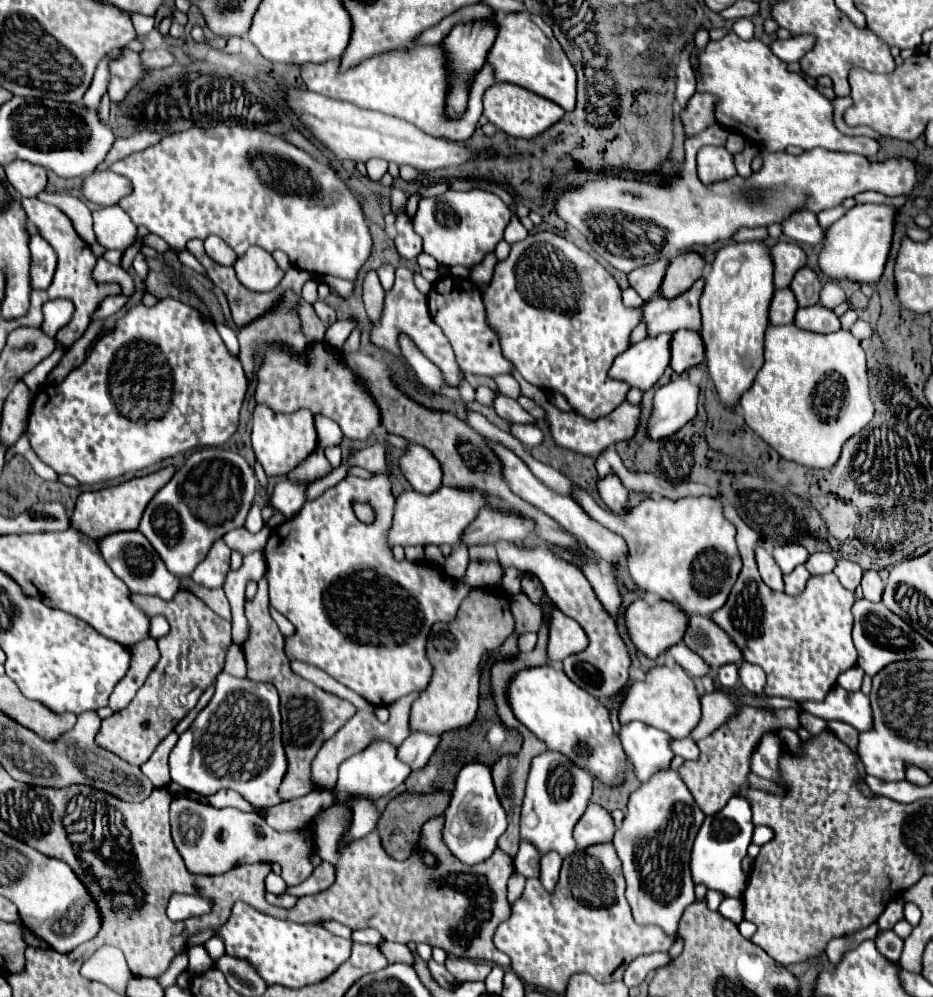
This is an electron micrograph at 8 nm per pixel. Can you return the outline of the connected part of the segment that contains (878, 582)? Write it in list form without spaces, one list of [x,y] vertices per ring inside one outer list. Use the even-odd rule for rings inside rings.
[[[868,571],[862,577],[862,591],[864,591],[864,599],[878,603],[882,601],[882,591],[884,591],[884,581],[880,579],[880,575],[876,571]]]

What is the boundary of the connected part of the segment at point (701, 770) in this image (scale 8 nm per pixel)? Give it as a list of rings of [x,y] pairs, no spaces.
[[[740,707],[740,713],[726,721],[712,735],[698,741],[700,757],[696,761],[686,761],[678,775],[686,783],[688,791],[694,795],[696,803],[706,815],[718,813],[734,793],[748,783],[750,773],[750,755],[758,745],[760,737],[766,731],[780,731],[782,727],[798,729],[798,711],[796,709],[756,709],[756,707]]]

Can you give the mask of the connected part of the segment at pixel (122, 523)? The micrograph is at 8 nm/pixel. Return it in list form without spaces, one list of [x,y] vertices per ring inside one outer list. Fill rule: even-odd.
[[[164,467],[156,473],[150,473],[144,477],[134,477],[130,481],[124,481],[124,483],[108,487],[108,489],[82,493],[78,497],[74,513],[72,513],[72,527],[78,529],[80,533],[90,535],[92,539],[100,539],[100,537],[106,537],[108,533],[116,533],[116,531],[136,531],[148,501],[154,497],[156,489],[162,489],[170,481],[172,473],[176,473],[176,467]]]

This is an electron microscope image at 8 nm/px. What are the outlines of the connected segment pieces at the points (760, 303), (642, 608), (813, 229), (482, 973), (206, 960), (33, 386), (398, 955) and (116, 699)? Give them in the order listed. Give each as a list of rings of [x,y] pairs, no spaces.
[[[766,241],[730,243],[718,249],[700,297],[706,365],[722,403],[736,405],[762,367],[768,307],[774,295],[772,255]]]
[[[636,599],[624,613],[626,625],[628,625],[628,633],[636,645],[636,649],[644,655],[648,655],[650,659],[658,659],[666,649],[670,649],[672,645],[680,643],[686,627],[688,627],[688,613],[684,613],[684,609],[680,609],[674,601],[658,601],[654,605],[650,605],[644,599]]]
[[[806,207],[794,211],[790,217],[784,217],[784,221],[780,221],[780,227],[784,237],[796,243],[810,243],[810,245],[822,243],[826,233],[826,229],[818,225],[816,213],[812,213]]]
[[[448,957],[446,959],[446,969],[460,981],[470,981],[470,979],[486,979],[486,975],[490,973],[490,965],[486,963],[476,963],[470,959],[462,959],[462,957]]]
[[[202,945],[190,947],[190,965],[188,965],[190,975],[202,975],[208,969],[212,969],[212,965],[214,965],[214,961],[208,957],[208,953]]]
[[[56,342],[56,349],[54,352],[44,359],[44,361],[40,361],[22,381],[28,385],[28,389],[30,391],[38,391],[44,383],[46,383],[46,377],[48,377],[48,373],[58,365],[58,362],[62,358],[62,355],[66,352],[66,349],[62,347],[62,345]]]
[[[384,941],[384,943],[380,943],[380,947],[382,947],[382,953],[388,957],[390,963],[406,963],[406,965],[414,965],[416,963],[416,957],[408,949],[408,945]]]
[[[154,639],[140,641],[136,645],[132,645],[130,649],[132,649],[132,665],[130,665],[126,677],[116,685],[116,689],[109,697],[109,707],[115,712],[127,707],[128,701],[134,699],[136,691],[144,685],[148,673],[154,669],[154,665],[160,659]]]

